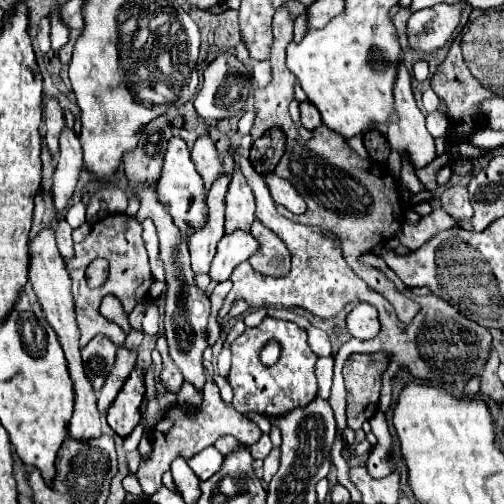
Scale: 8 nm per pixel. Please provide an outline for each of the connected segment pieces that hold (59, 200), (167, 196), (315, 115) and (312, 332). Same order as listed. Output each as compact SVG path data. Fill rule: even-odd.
M67 126L63 128L59 144L61 144L59 164L53 176L53 198L55 198L57 212L67 206L75 190L79 172L83 170L83 150L73 128L67 128Z
M173 136L167 144L165 166L161 172L161 180L157 184L157 192L159 192L159 200L169 206L175 224L181 228L181 236L191 236L191 232L201 228L201 224L205 222L205 188L201 176L197 174L191 162L189 148L181 136Z
M305 100L301 102L301 124L307 128L307 130L315 130L321 126L321 118L319 118L319 112L315 110L315 106Z
M309 328L309 346L317 356L331 356L331 342L325 330Z

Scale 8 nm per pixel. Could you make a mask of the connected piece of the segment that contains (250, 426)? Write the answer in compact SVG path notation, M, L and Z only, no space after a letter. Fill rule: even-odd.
M207 380L205 386L203 386L203 402L201 402L199 408L189 410L189 408L185 408L185 406L175 404L175 406L171 406L171 408L165 412L163 420L153 428L153 432L151 432L151 442L153 442L151 454L141 460L141 464L139 464L137 472L135 472L135 476L137 476L137 480L139 480L141 488L143 488L143 494L145 494L145 496L151 496L151 494L155 494L155 492L159 490L159 486L161 486L161 476L163 476L165 472L169 472L171 462L173 462L175 458L181 456L181 458L189 460L189 458L193 458L197 452L201 452L203 448L213 446L213 444L217 442L217 438L227 436L227 434L229 434L229 436L235 436L235 438L237 438L241 444L245 444L245 446L251 446L251 444L255 444L255 442L261 438L259 426L253 424L251 420L247 420L243 414L235 412L229 404L225 404L225 402L221 400L221 396L219 396L217 384L215 384L213 380Z

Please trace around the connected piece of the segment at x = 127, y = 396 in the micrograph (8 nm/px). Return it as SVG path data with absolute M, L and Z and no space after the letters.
M135 370L133 376L125 382L113 404L107 412L107 424L119 434L121 438L127 438L133 428L141 422L141 402L145 396L145 382L143 382L143 370Z

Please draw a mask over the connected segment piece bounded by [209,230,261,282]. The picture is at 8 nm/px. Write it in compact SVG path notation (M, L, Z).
M235 230L231 234L225 234L217 246L217 256L211 262L211 272L209 276L217 282L223 282L231 276L233 268L239 266L241 262L249 260L251 254L259 252L261 244L253 238L251 232Z

